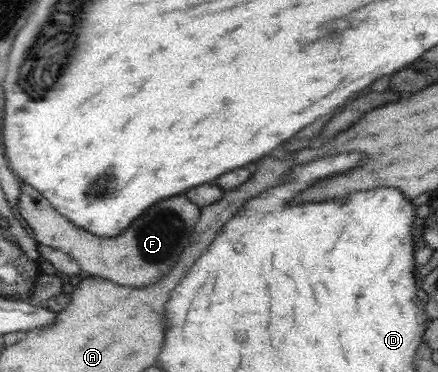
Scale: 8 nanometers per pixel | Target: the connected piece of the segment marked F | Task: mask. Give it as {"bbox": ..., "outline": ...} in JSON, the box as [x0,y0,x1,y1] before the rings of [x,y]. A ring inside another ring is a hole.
{"bbox":[16,183,201,287],"outline":[[[19,183],[20,195],[16,206],[22,219],[34,233],[36,243],[50,246],[73,257],[79,268],[90,276],[109,279],[118,285],[140,287],[152,283],[166,275],[174,261],[180,257],[178,251],[188,247],[194,227],[200,219],[201,207],[192,203],[184,193],[160,199],[154,206],[148,207],[132,227],[124,229],[124,235],[114,238],[101,238],[65,218],[39,191]]]}

